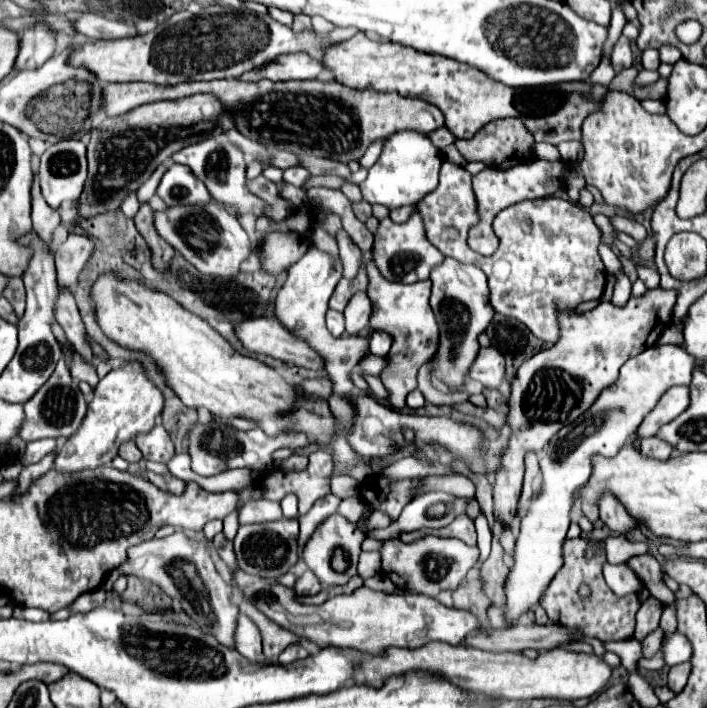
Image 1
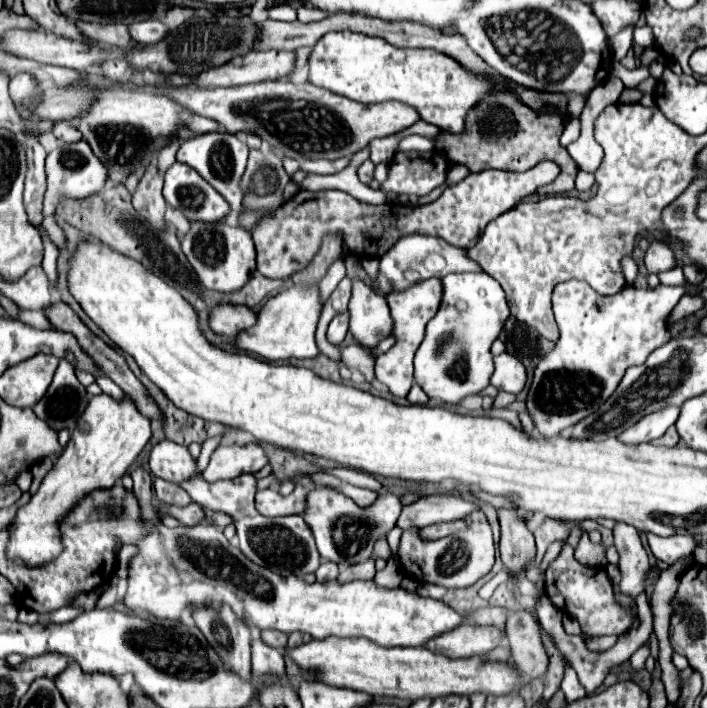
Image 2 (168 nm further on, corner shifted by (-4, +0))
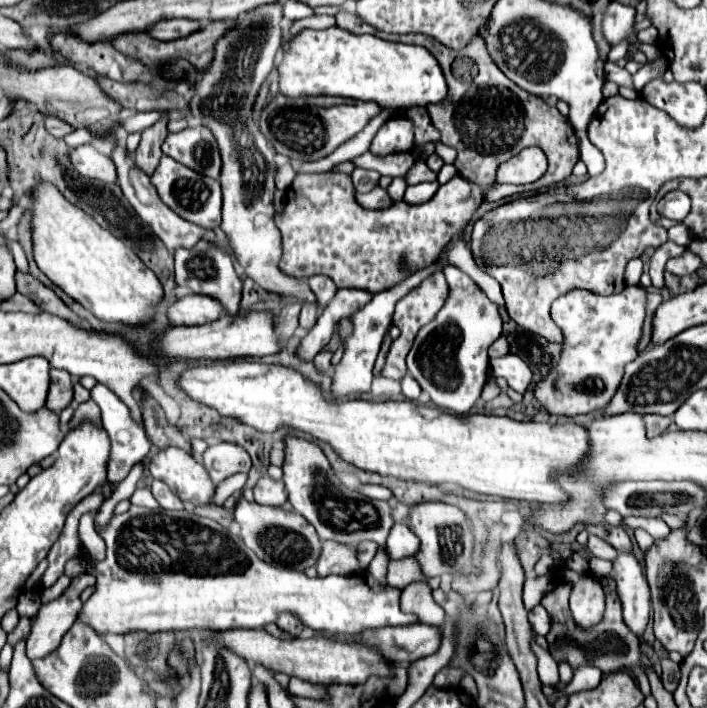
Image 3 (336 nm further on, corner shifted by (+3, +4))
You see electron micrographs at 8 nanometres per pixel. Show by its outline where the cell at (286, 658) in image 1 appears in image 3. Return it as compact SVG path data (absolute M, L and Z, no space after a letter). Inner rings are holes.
M281 616L281 620L277 620L277 624L283 628L283 632L291 634L293 638L301 636L301 632L303 632L303 624L299 620L293 620L291 616Z

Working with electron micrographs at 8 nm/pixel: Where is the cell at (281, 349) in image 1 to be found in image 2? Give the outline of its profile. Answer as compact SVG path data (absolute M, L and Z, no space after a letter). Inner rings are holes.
M218 304L216 308L210 308L208 312L208 326L214 334L220 336L236 336L240 330L252 326L256 320L256 314L246 306L234 306L234 304Z

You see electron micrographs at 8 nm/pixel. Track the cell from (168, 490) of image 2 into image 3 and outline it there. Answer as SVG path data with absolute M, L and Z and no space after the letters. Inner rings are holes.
M153 480L151 492L153 492L153 496L157 498L157 502L161 504L161 508L165 508L165 510L183 510L181 498L177 498L177 494L173 494L171 488L169 488L165 482Z

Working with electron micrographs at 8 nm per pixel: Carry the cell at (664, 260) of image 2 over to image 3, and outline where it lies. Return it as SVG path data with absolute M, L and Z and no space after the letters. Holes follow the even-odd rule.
M665 242L661 244L659 248L653 250L651 258L649 258L649 276L653 278L653 282L657 286L661 286L661 282L657 278L663 278L663 272L665 272L665 264L671 256L679 256L685 248L683 246L677 246L675 242Z

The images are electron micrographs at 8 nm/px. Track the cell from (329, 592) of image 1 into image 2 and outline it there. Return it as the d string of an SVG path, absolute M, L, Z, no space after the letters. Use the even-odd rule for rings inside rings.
M368 558L366 562L360 562L360 564L354 564L354 566L348 566L346 570L340 572L338 580L340 582L350 582L350 580L372 580L376 574L376 568L374 568L374 558Z

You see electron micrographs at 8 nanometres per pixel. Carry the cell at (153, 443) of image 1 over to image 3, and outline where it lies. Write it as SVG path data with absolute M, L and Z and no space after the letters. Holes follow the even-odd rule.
M165 448L155 452L149 462L149 472L153 478L173 488L181 500L197 498L201 502L209 502L215 492L203 464L183 448Z

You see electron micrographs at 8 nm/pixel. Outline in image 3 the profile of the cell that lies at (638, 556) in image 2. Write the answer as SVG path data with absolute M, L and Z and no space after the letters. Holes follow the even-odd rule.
M619 552L613 560L611 578L617 582L617 594L623 606L625 624L633 634L641 636L649 620L651 598L647 578L637 556L633 552Z

